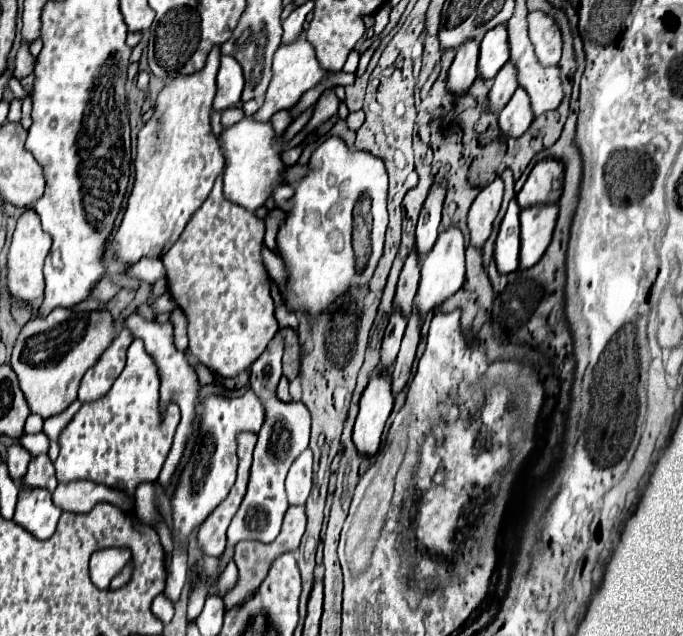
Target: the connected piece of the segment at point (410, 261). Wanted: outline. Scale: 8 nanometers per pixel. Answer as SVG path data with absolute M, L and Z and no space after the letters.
M412 250L404 262L396 288L396 298L394 298L394 308L404 310L404 316L408 316L412 310L412 300L416 296L418 282L420 282L420 258L418 252Z

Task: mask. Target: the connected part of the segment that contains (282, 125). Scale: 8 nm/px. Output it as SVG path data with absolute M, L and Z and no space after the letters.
M280 110L272 116L272 126L274 126L276 134L282 134L292 122L294 122L294 116L292 116L290 110Z

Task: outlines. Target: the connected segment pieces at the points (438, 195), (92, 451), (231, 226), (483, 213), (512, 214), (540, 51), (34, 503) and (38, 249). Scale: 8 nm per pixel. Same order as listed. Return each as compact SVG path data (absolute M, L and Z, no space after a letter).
M446 182L432 184L428 198L424 202L424 208L420 212L418 226L416 226L416 250L420 250L420 256L428 254L428 250L432 250L432 246L436 242L446 190L448 190Z
M136 338L128 348L128 362L110 392L94 402L82 404L72 426L64 430L64 438L60 438L60 456L54 462L56 478L64 482L90 480L106 484L108 488L126 492L130 498L138 484L156 482L181 418L174 402L162 414L158 388L160 376L156 362L144 350L142 340Z
M220 174L210 196L192 216L178 242L162 256L162 262L168 270L168 290L178 308L188 318L190 352L222 378L232 378L248 370L266 350L272 336L278 332L278 322L274 318L274 300L270 296L272 284L262 262L262 244L264 220L260 220L254 212L244 210L242 206L234 206L224 198Z
M496 178L488 186L480 190L476 196L470 214L468 214L468 228L470 228L470 242L472 246L484 246L488 236L492 234L492 224L498 216L500 204L504 196L504 182L502 178Z
M516 198L508 204L508 212L502 220L498 238L496 238L496 264L500 274L510 274L518 270L520 258L520 206Z
M534 10L528 16L530 20L530 38L536 48L536 56L544 66L556 66L562 54L562 32L552 16L546 12Z
M24 490L18 496L14 522L38 540L48 540L58 524L62 510L52 502L48 490Z
M26 210L16 224L14 238L8 250L8 262L6 262L6 286L12 296L22 298L22 300L42 300L44 298L42 266L50 250L50 244L52 244L52 238L42 230L38 214L34 210Z

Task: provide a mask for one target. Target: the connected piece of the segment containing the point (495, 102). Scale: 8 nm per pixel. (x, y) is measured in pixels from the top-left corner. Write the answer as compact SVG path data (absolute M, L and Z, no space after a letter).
M506 62L502 66L502 70L496 74L496 78L492 80L492 88L490 88L490 110L492 112L500 112L506 102L512 98L514 90L518 88L518 78L516 78L516 66L512 62Z

